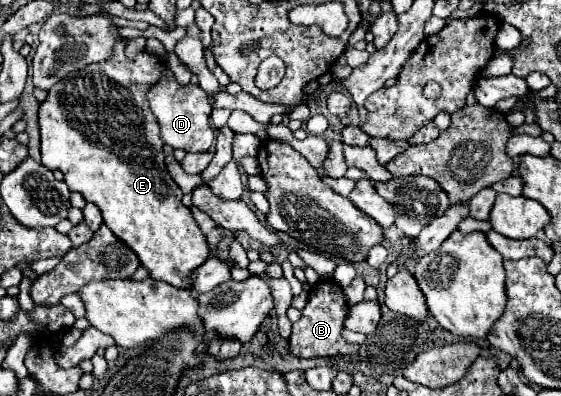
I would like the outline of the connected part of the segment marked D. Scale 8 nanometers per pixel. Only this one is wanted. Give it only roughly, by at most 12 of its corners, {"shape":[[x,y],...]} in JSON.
{"shape":[[164,80],[148,92],[160,138],[184,152],[208,152],[212,106],[200,86]]}

